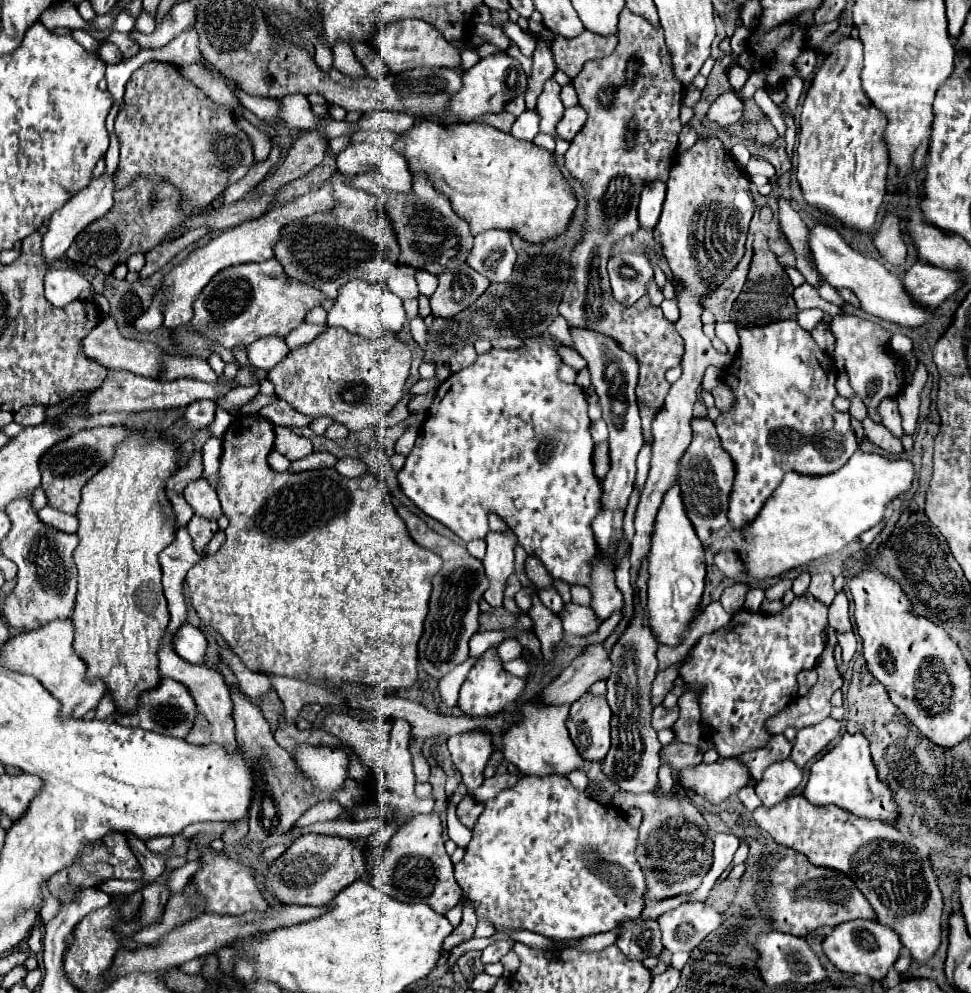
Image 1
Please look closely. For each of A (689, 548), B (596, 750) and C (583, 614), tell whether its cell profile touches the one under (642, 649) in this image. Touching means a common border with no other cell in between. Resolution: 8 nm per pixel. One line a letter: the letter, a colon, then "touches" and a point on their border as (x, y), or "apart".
A: touches (651, 626)
B: touches (610, 726)
C: apart

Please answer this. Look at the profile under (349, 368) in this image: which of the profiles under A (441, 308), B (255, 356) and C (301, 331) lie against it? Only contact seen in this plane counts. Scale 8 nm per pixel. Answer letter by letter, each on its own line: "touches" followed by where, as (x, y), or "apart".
A: apart
B: touches (280, 360)
C: touches (311, 341)

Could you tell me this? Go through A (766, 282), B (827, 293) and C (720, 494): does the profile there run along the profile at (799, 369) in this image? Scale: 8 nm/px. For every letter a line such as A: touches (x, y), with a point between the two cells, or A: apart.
A: touches (766, 324)
B: apart
C: touches (734, 469)

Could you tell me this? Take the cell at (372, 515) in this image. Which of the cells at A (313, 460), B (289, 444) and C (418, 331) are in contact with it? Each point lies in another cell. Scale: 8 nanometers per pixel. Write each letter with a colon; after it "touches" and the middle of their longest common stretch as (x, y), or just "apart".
A: touches (310, 470)
B: touches (275, 437)
C: apart

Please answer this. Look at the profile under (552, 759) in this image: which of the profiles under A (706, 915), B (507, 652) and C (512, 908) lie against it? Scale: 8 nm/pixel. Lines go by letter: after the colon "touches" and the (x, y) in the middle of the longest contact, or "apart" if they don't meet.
A: apart
B: apart
C: touches (543, 776)

